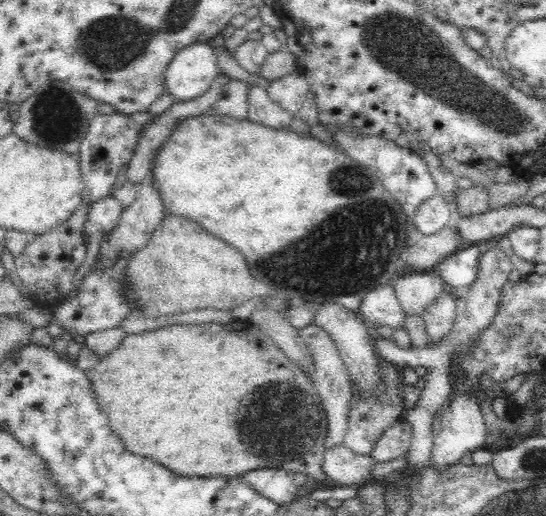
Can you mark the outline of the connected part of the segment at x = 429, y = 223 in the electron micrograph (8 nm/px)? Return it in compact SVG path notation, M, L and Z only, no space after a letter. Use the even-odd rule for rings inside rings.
M440 194L430 197L423 205L418 207L413 222L415 229L423 235L432 235L451 224L454 216L449 204Z

